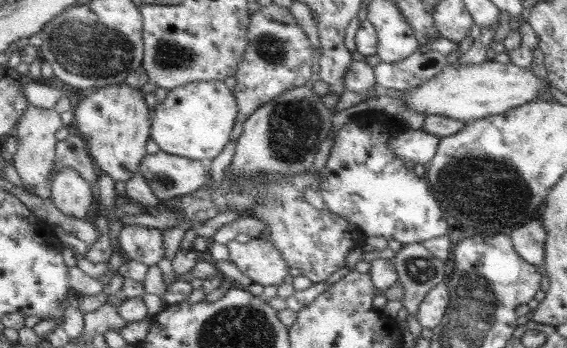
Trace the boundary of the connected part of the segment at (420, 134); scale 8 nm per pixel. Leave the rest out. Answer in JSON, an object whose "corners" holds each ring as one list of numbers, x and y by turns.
{"corners":[[405,131,401,133,397,139,389,141,389,149,403,157,405,161,415,161,427,167,427,163,435,157,437,153,437,145,439,145,441,137,431,135,427,131]]}

